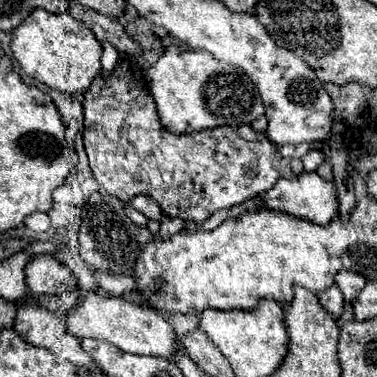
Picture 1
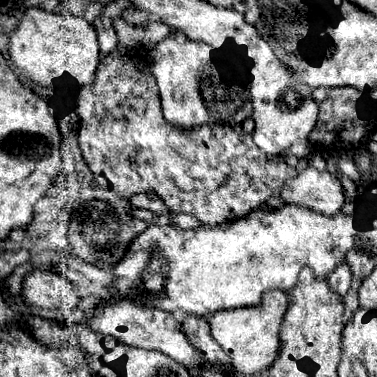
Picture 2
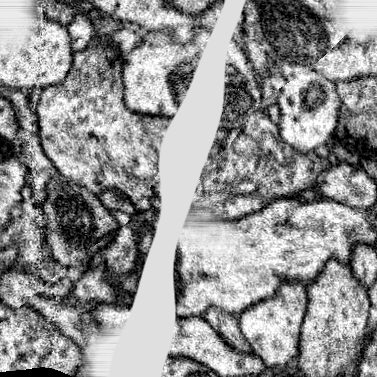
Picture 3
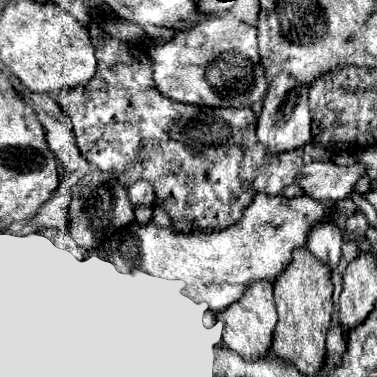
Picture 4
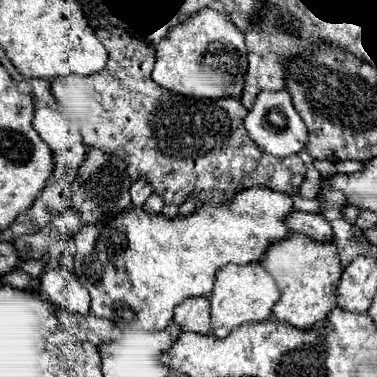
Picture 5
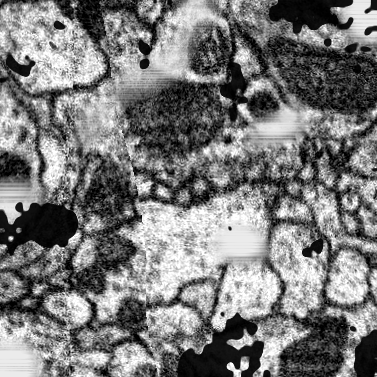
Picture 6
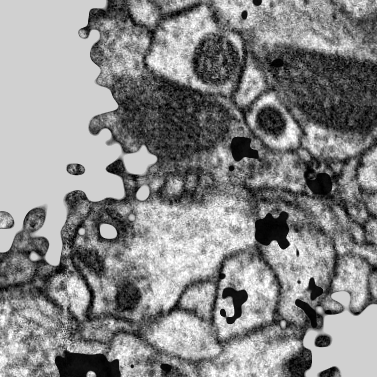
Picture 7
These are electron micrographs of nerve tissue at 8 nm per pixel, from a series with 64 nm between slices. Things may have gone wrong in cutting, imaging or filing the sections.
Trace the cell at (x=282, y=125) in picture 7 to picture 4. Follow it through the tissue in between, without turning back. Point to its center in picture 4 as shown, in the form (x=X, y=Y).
(x=286, y=125)

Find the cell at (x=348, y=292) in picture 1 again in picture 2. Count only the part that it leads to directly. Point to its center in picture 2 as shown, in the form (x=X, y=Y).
(x=361, y=265)

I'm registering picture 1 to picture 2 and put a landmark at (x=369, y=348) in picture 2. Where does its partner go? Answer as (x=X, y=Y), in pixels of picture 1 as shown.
(x=362, y=360)

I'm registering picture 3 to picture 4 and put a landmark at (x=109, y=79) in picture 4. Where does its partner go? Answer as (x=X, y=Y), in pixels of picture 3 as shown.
(x=80, y=78)

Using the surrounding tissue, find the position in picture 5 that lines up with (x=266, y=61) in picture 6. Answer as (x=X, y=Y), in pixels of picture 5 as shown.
(x=278, y=77)

